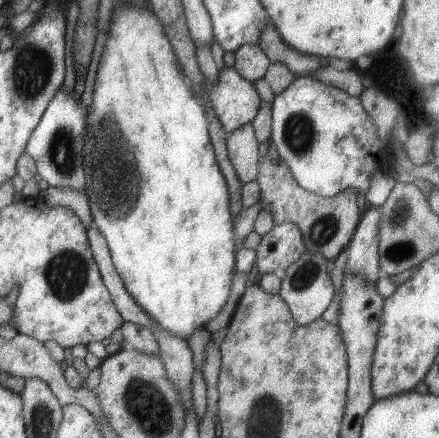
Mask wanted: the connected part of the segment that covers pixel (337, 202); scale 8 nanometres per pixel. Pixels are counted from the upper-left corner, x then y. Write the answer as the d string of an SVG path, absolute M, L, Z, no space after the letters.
M263 155L259 159L259 171L256 177L261 188L261 202L268 206L274 216L275 225L291 221L300 228L305 249L312 253L321 253L326 259L335 259L352 241L352 236L360 223L364 213L360 213L358 193L352 189L340 191L334 197L322 197L306 191L296 183L288 165L280 159L278 163L270 159L270 155Z

